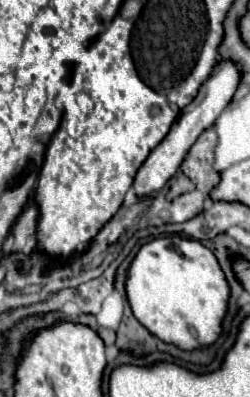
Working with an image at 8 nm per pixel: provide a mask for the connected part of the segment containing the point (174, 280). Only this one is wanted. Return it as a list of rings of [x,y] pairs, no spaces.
[[[179,235],[161,237],[143,245],[129,267],[127,277],[127,299],[141,325],[145,325],[157,339],[171,343],[183,351],[195,351],[213,345],[221,335],[221,323],[229,307],[229,283],[215,259],[215,255],[199,241],[185,239]]]

